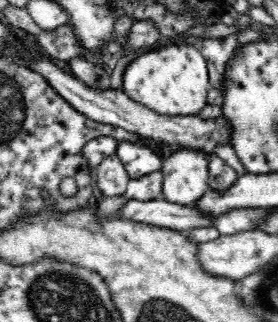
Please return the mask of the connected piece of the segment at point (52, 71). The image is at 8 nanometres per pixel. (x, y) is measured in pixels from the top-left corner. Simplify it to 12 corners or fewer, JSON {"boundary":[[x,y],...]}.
{"boundary":[[40,53],[54,90],[94,121],[167,146],[231,145],[224,115],[162,115],[121,88],[100,91]]}

